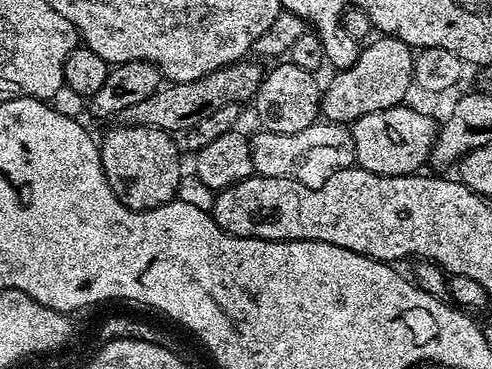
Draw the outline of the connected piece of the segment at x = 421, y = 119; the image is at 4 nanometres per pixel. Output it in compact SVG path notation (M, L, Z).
M400 106L389 110L377 110L377 114L365 114L365 118L357 118L350 125L351 137L355 142L355 164L382 176L409 176L420 171L422 164L426 165L431 158L431 148L437 135L437 120L418 112L415 108Z

